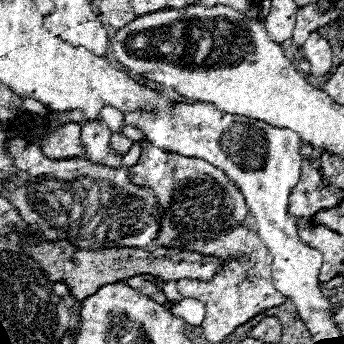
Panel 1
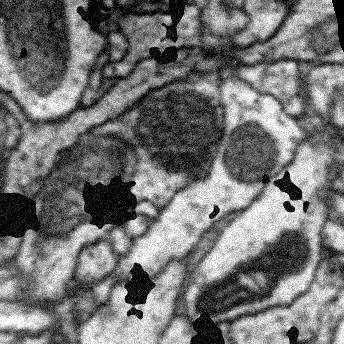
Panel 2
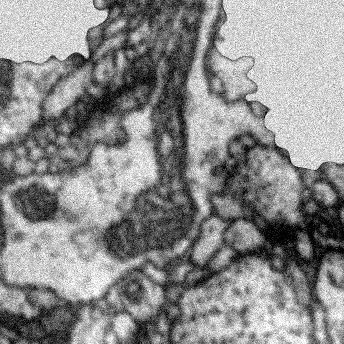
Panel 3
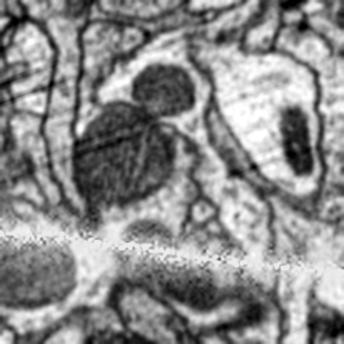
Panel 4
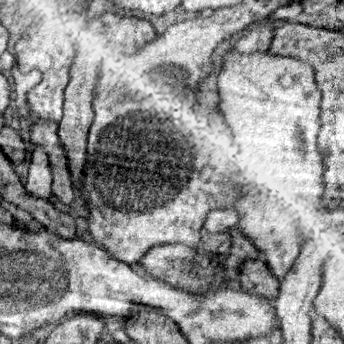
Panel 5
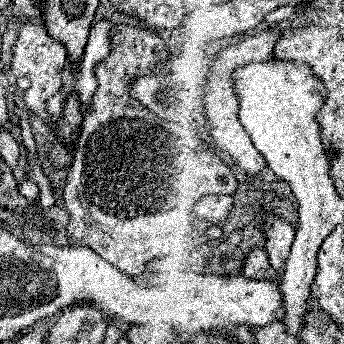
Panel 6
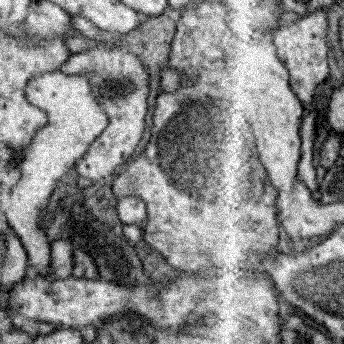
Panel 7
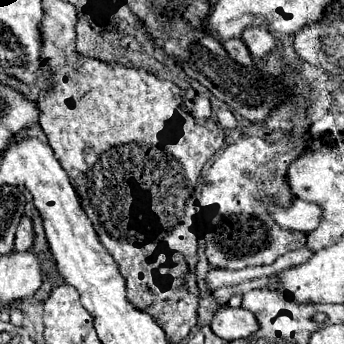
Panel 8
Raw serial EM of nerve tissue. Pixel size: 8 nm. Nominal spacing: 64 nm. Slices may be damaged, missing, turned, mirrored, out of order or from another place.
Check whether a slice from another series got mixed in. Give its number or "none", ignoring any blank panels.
3

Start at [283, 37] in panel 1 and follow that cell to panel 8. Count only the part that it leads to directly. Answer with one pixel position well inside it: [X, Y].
[241, 231]

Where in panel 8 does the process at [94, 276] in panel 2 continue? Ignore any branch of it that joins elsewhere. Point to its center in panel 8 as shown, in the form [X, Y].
[237, 47]

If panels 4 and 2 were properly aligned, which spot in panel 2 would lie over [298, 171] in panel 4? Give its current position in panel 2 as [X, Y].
[202, 303]

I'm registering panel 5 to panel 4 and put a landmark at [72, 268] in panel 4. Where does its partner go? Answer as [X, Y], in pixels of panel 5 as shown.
[70, 276]

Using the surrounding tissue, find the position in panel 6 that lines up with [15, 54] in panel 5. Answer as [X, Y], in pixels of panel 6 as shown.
[7, 59]

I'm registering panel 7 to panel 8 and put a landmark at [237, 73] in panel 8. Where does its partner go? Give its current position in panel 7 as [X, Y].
[85, 244]

